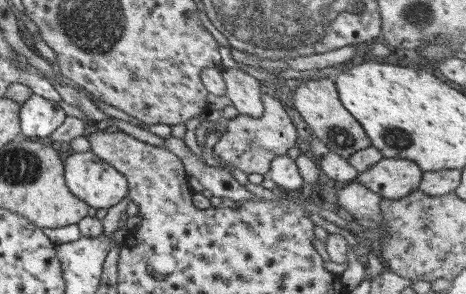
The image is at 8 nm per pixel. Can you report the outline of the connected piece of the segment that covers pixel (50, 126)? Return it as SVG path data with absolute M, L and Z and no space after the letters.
M30 93L28 99L20 103L20 109L18 109L20 136L23 138L48 137L62 124L65 116L59 103Z

